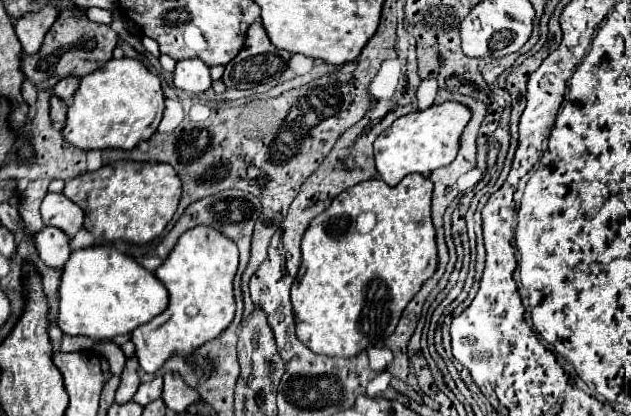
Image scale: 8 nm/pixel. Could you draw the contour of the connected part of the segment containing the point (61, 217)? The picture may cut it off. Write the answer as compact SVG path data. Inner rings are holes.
M47 192L41 204L41 216L45 226L57 226L65 230L69 238L73 238L83 226L85 212L77 204L73 204L65 194Z

